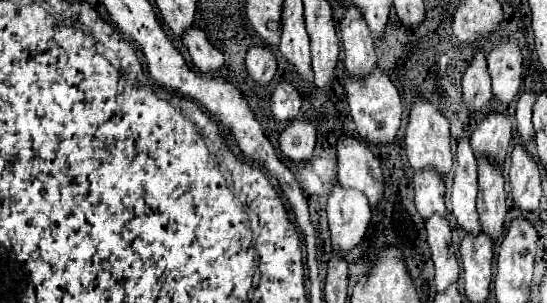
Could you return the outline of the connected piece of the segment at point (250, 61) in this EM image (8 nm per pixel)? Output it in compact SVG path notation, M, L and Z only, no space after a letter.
M253 46L247 52L247 72L251 74L251 78L261 84L267 86L277 70L277 62L271 54L271 50L265 50L265 46Z

